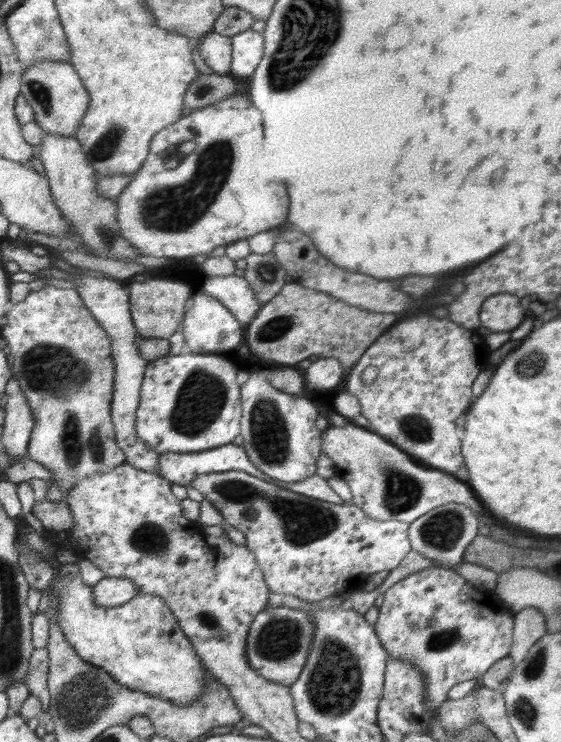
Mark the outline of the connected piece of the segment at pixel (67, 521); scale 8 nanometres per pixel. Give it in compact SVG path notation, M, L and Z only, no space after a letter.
M64 498L58 502L48 500L34 502L32 514L42 522L48 533L53 531L68 532L74 528L72 511L68 507L68 501Z

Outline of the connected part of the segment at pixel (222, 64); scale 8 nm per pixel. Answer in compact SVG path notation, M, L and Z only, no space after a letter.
M212 30L202 37L192 40L195 56L203 58L212 72L218 75L230 75L232 62L232 38Z

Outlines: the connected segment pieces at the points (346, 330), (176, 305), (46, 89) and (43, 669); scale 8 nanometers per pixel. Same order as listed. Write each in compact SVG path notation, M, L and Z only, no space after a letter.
M286 283L272 300L266 302L260 307L258 313L256 313L256 317L252 319L252 322L246 327L244 327L244 336L246 337L246 342L248 343L248 348L253 356L253 358L257 359L260 362L264 362L269 364L272 367L297 367L300 362L306 359L314 359L314 358L334 358L340 362L342 369L348 370L351 372L356 364L367 352L367 349L382 335L385 334L390 327L394 325L396 322L397 315L388 314L386 312L370 312L370 310L364 310L358 308L356 306L352 306L348 304L348 302L344 302L342 300L337 300L334 296L330 296L330 294L326 294L326 292L320 292L320 290L315 290L312 288L304 288L300 283Z
M148 278L144 282L128 281L128 298L130 314L138 334L146 337L168 339L182 322L187 311L189 301L197 287L192 281L192 286L186 284L186 278Z
M42 59L23 71L20 84L20 94L33 108L34 120L46 134L75 137L80 119L88 109L90 96L72 63Z
M44 648L35 649L31 654L27 675L26 686L32 696L37 696L41 700L43 713L46 713L49 706L49 690L47 680L49 676L49 654Z

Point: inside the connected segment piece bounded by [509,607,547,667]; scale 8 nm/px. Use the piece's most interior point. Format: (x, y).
(529, 626)

